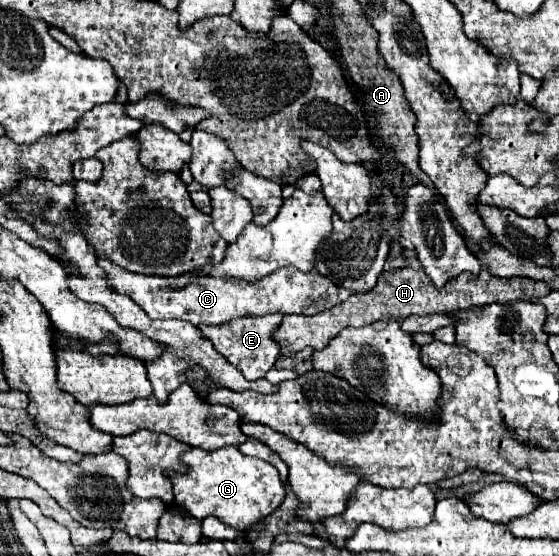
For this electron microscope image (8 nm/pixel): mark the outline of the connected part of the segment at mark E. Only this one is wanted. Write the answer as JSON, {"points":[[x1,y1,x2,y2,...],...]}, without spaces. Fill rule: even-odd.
{"points":[[266,314,260,318,236,318,234,322,226,322,220,326,198,326,200,332,204,334,204,338,208,338,216,352,222,354,232,366,236,366,244,378,248,380,258,380,264,378,264,374,274,366,280,346,276,344,276,340,272,338,272,334,276,332,276,328,280,326,284,314]]}

